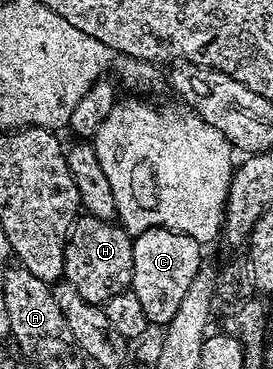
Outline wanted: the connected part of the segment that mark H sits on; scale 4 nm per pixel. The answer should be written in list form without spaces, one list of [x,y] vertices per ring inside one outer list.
[[[89,215],[83,216],[83,221],[80,219],[73,222],[73,226],[68,233],[68,240],[65,242],[66,246],[66,268],[64,270],[65,280],[70,281],[73,287],[76,287],[76,291],[80,293],[80,298],[86,300],[90,304],[96,306],[104,306],[106,302],[112,299],[113,296],[120,295],[121,292],[129,290],[131,288],[130,280],[132,279],[132,271],[134,270],[134,243],[131,234],[127,230],[123,229],[121,224],[111,223],[110,221],[101,221],[99,218]]]

